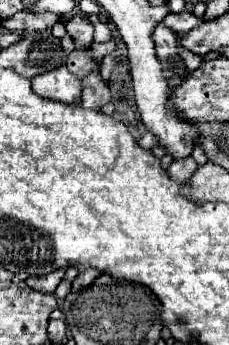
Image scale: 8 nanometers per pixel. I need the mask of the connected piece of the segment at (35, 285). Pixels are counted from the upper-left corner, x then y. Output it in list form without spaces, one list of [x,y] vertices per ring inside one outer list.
[[[58,269],[58,271],[52,271],[48,275],[42,275],[42,277],[28,277],[26,285],[32,289],[38,289],[42,293],[54,293],[54,289],[62,281],[62,277],[64,277],[64,269]]]

